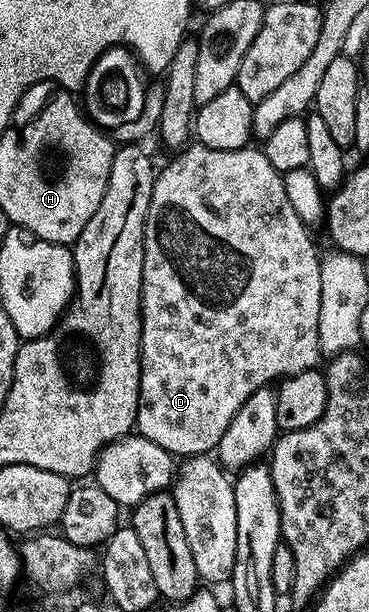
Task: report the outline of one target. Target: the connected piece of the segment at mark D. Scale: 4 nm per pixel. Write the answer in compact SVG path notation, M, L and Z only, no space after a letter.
M199 143L189 144L173 156L176 158L164 170L161 168L157 172L156 182L150 195L148 218L144 221L144 262L142 263L142 287L140 288L140 318L142 319L142 331L140 332L140 398L138 399L138 411L136 412L134 429L139 436L158 443L158 447L162 447L167 453L173 454L180 459L211 454L219 446L222 435L226 435L226 427L230 427L230 419L234 419L234 415L238 415L238 407L242 407L242 403L246 403L246 399L250 399L250 395L254 395L254 391L269 386L277 379L293 377L295 373L317 368L321 364L319 361L322 360L320 344L318 343L318 311L322 307L322 275L320 274L322 257L321 254L316 254L316 245L312 242L311 235L308 234L311 233L309 226L305 225L302 219L298 217L297 212L294 211L286 197L286 187L284 186L282 174L274 167L270 167L270 159L266 159L263 148L252 148L245 147L234 151L218 151L214 147L206 147Z

